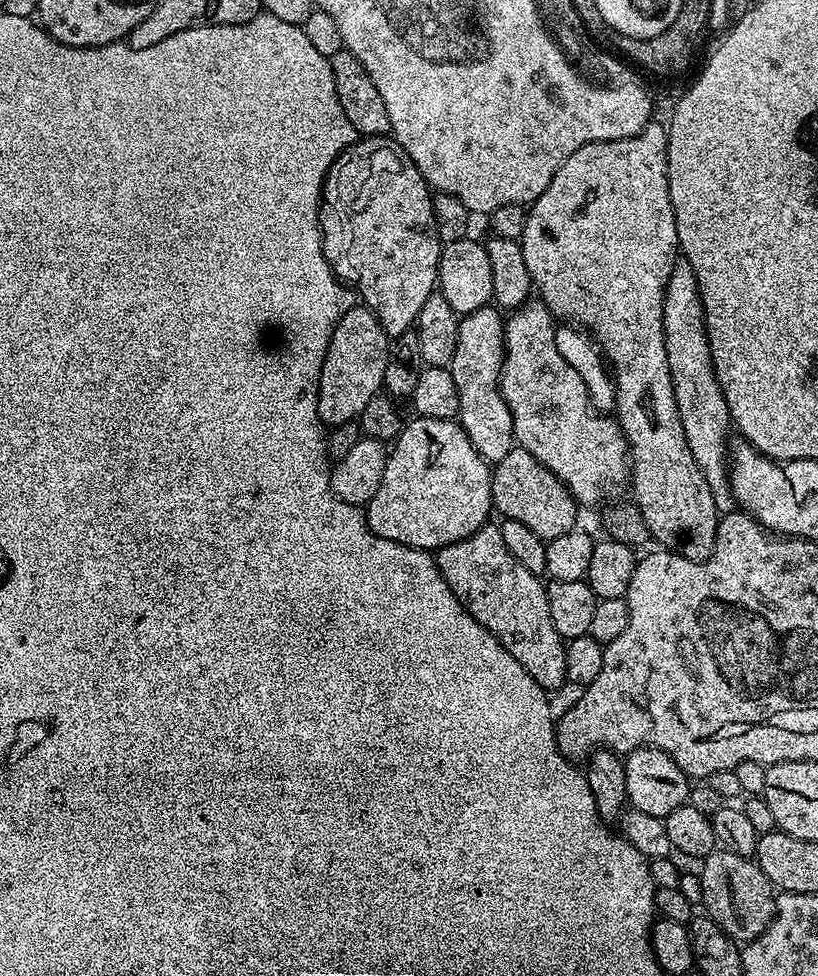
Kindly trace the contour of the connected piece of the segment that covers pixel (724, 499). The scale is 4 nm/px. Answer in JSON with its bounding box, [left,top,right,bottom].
[662,258,737,513]

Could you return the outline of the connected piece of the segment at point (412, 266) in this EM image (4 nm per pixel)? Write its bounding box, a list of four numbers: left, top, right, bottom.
[320,135,442,338]

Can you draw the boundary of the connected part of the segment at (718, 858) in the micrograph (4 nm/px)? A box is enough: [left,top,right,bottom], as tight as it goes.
[699,850,776,942]

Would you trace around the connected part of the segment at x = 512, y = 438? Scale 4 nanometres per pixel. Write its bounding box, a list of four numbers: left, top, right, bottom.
[450,306,517,466]

